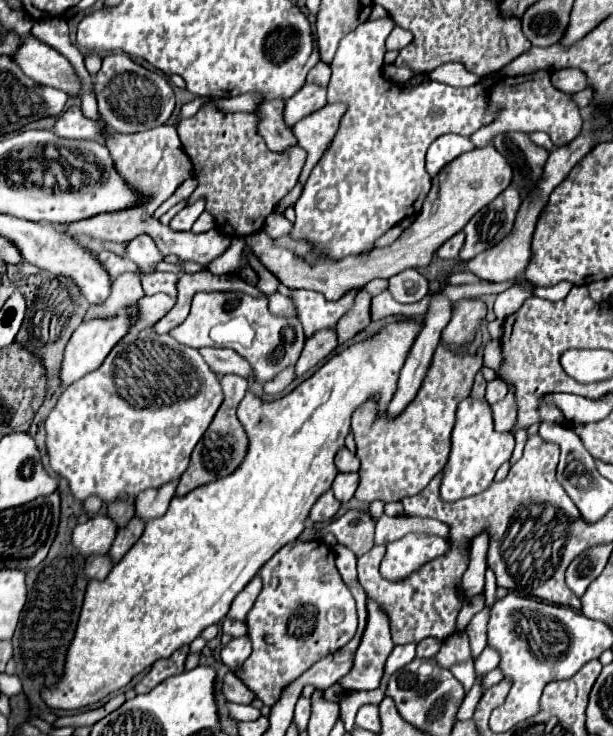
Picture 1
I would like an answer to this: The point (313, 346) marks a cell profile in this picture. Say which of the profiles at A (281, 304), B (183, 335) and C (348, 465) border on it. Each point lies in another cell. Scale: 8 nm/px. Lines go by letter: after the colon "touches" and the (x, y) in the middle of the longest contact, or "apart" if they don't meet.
A: apart
B: touches (301, 352)
C: apart

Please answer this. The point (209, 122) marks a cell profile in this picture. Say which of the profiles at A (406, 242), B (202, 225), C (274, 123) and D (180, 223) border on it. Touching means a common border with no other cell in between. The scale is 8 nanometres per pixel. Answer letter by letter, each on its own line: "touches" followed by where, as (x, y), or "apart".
A: touches (254, 233)
B: touches (212, 217)
C: touches (265, 141)
D: touches (199, 199)

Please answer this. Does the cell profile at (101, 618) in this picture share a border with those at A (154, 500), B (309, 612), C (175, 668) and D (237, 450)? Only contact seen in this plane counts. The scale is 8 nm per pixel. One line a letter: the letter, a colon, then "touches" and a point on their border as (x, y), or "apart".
A: touches (164, 512)
B: touches (274, 554)
C: touches (169, 655)
D: touches (242, 458)

